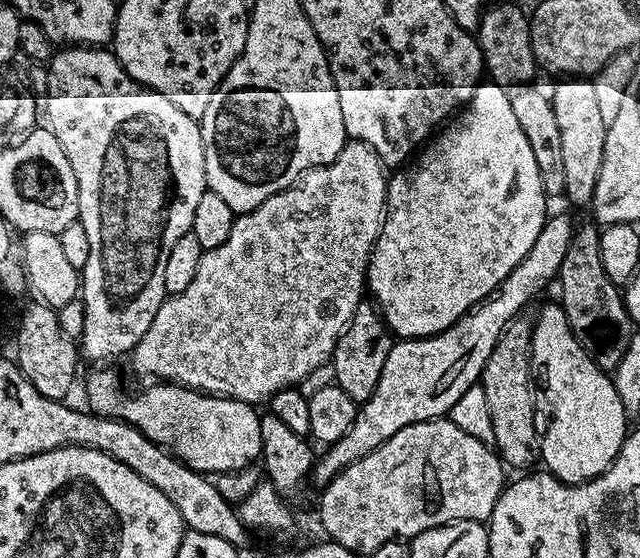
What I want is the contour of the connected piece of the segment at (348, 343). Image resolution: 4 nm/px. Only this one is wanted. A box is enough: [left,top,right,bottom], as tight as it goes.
[330,301,394,405]

